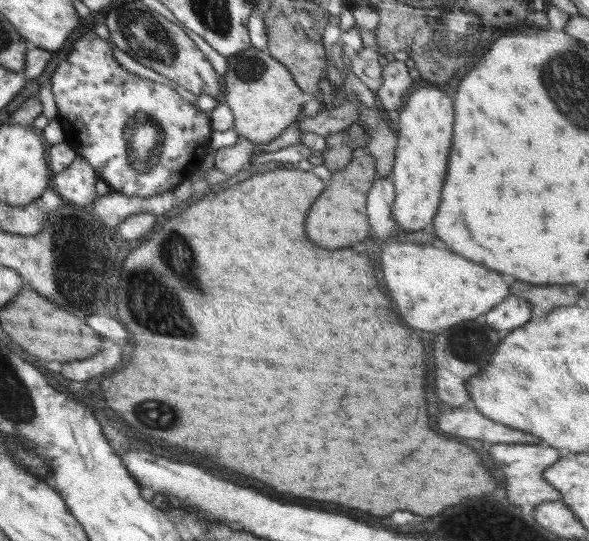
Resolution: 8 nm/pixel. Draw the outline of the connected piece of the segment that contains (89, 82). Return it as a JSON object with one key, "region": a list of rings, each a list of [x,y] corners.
{"region":[[[90,31],[82,35],[82,37],[74,44],[74,50],[66,56],[66,60],[60,61],[52,74],[51,91],[54,95],[54,100],[58,109],[58,117],[56,118],[60,125],[62,125],[62,133],[64,133],[63,142],[70,146],[77,155],[84,157],[96,169],[97,174],[101,180],[106,181],[115,191],[131,197],[152,197],[162,194],[164,191],[173,191],[173,189],[189,180],[190,176],[194,174],[204,161],[204,157],[209,152],[210,136],[212,135],[212,128],[210,124],[210,114],[197,109],[192,106],[188,100],[184,100],[176,90],[168,88],[164,83],[154,83],[133,74],[128,74],[116,60],[112,47],[104,40],[101,40],[94,31]]]}

